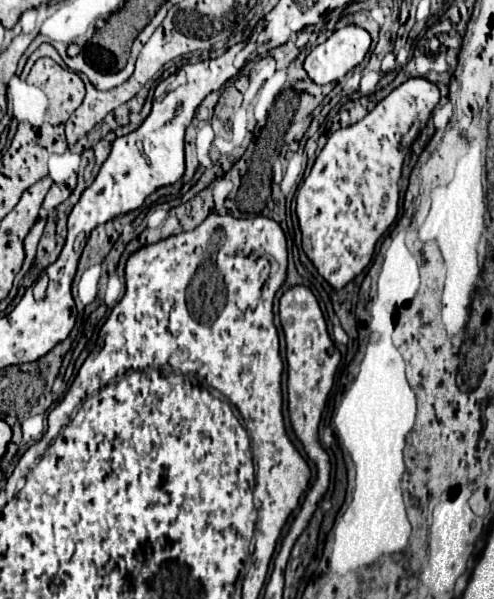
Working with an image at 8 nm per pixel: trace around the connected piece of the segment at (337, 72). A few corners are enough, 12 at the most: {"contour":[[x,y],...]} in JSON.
{"contour":[[337,30],[305,58],[317,84],[343,78],[363,62],[371,34]]}

